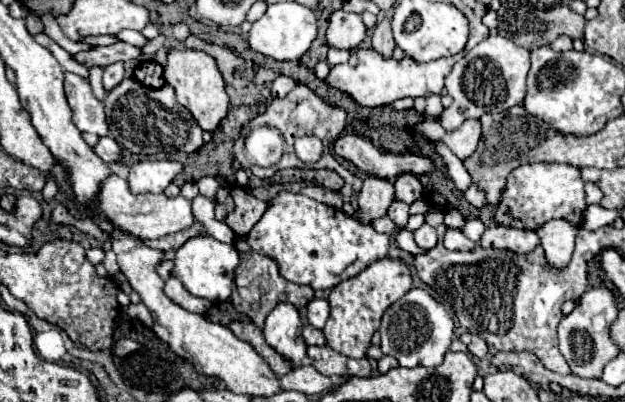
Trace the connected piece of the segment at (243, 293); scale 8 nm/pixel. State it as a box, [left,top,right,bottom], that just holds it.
[232,239,314,329]

